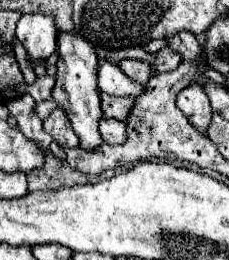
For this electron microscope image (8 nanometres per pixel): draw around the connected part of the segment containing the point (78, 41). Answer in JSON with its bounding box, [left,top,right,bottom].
[52,33,104,151]

